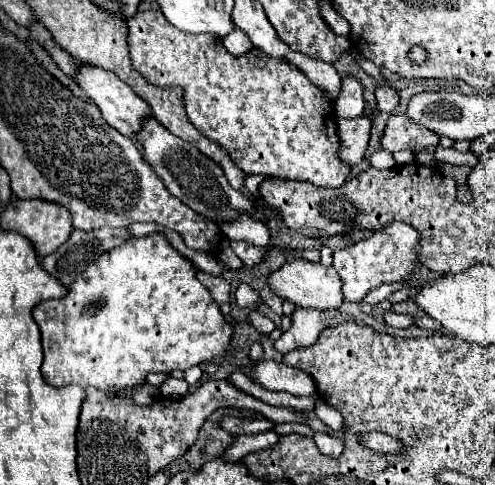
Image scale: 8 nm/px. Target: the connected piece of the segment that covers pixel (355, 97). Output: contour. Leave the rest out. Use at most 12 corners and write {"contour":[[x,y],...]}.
{"contour":[[355,77],[343,79],[337,115],[355,119],[365,107],[363,87]]}

